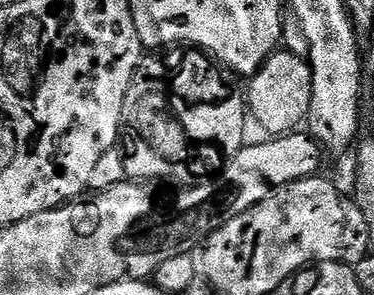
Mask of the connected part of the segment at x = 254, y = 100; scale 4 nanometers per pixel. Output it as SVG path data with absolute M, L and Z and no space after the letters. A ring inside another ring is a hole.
M274 51L261 65L259 72L254 73L248 82L247 89L247 109L257 120L257 125L261 129L266 129L269 135L284 135L300 130L306 124L311 107L311 95L313 94L313 84L311 83L311 67L306 63L304 57L297 57L288 51Z

